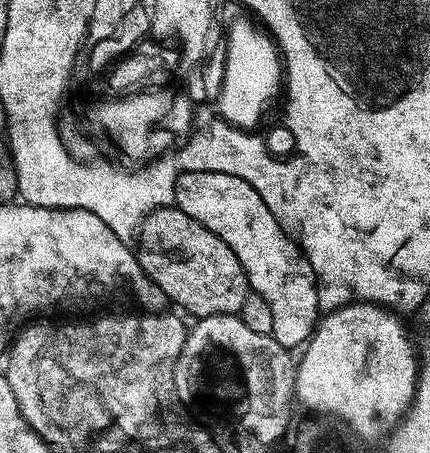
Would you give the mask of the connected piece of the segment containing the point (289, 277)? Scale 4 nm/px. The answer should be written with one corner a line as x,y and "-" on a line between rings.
186,172
177,177
174,205
214,232
214,236
221,238
230,252
238,256
251,293
262,296
262,300
270,304
270,317
274,320
272,338
289,348
303,347
312,337
322,314
316,277
308,257
290,237
289,231
278,224
262,196
258,196
258,192
238,176
226,176
222,172

